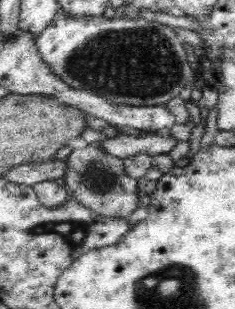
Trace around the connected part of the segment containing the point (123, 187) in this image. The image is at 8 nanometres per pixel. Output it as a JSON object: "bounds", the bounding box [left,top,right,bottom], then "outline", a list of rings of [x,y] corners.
{"bounds":[61,143,141,219],"outline":[[[88,143],[81,149],[73,149],[65,160],[65,174],[61,178],[63,179],[63,187],[67,189],[69,197],[83,207],[91,209],[99,218],[128,219],[141,206],[141,196],[139,196],[139,186],[137,185],[138,179],[131,178],[126,173],[123,158],[108,154],[99,144]]]}

